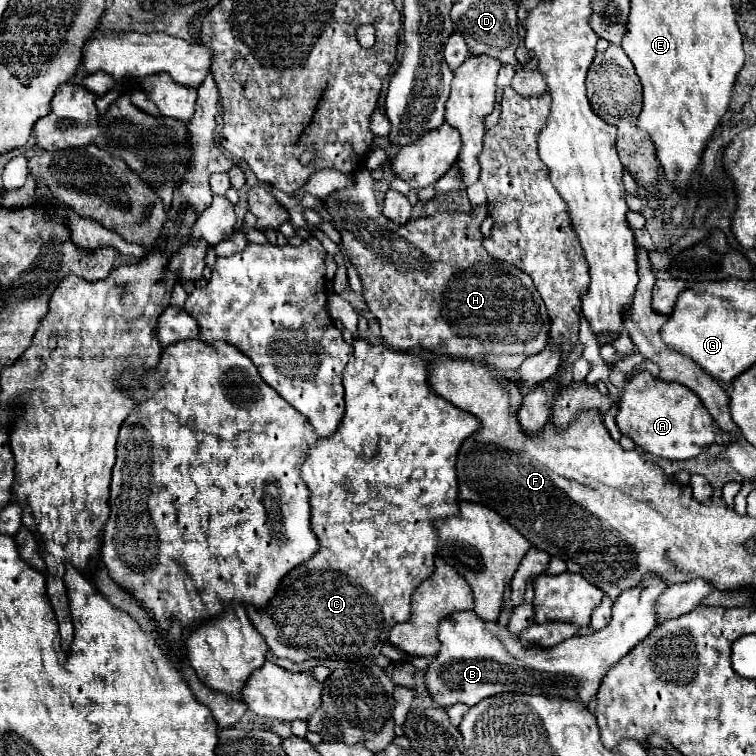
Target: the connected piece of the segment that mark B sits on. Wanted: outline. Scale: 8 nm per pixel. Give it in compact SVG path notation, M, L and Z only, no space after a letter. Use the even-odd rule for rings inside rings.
M647 573L637 587L631 587L627 591L623 591L615 605L613 605L613 617L609 621L607 627L603 627L601 631L589 633L589 635L579 635L579 637L571 637L551 649L539 649L539 647L523 647L519 643L519 639L515 635L511 635L505 627L499 627L497 623L489 623L483 621L481 617L477 617L477 613L473 611L461 611L461 613L453 613L449 617L445 617L439 623L439 641L441 641L441 649L437 653L437 659L429 665L427 671L427 687L429 693L433 695L433 699L443 705L455 705L455 703L467 703L467 705L477 705L481 699L497 695L497 693L529 693L529 695L545 695L545 697L561 697L561 699L579 699L583 705L587 705L593 695L597 693L601 679L605 677L605 673L621 659L625 657L633 645L637 645L639 641L643 641L659 623L657 617L657 597L661 597L661 593L669 587L671 583L665 581L661 575L657 573ZM493 633L509 633L509 649L493 635Z

